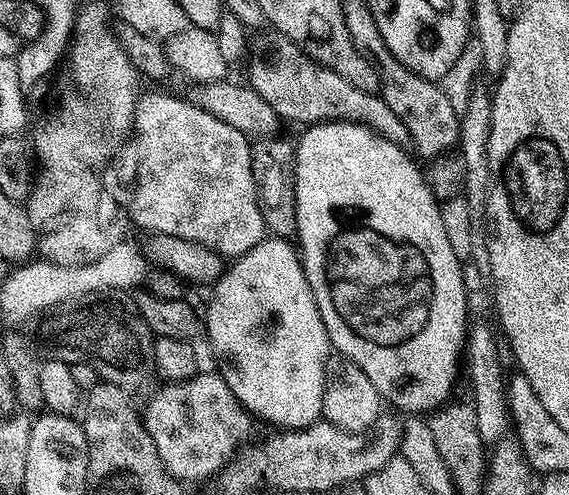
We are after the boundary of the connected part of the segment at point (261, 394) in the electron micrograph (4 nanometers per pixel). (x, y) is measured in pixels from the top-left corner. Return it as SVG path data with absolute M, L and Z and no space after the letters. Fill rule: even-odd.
M264 237L262 242L258 242L252 250L234 259L224 269L222 276L219 277L218 282L214 283L212 290L215 291L211 294L211 303L207 306L207 314L205 310L205 338L211 341L211 350L215 353L216 360L219 361L218 373L223 375L225 384L229 384L233 396L237 396L239 403L256 419L264 418L265 421L272 422L275 428L306 430L307 427L320 421L323 412L321 396L323 395L323 385L325 384L325 368L333 347L327 338L325 324L321 320L321 312L317 308L317 300L313 300L313 292L309 288L309 280L303 271L303 264L296 247L286 238Z

